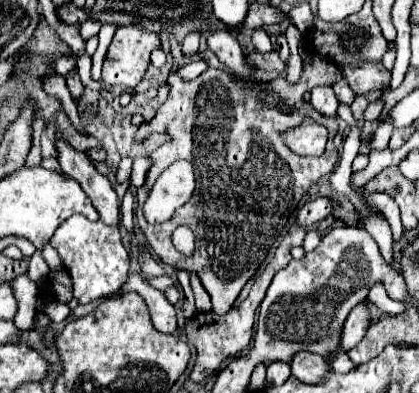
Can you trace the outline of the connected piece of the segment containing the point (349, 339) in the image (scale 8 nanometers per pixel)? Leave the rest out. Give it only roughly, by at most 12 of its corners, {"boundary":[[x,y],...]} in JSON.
{"boundary":[[364,303],[344,323],[340,349],[350,351],[370,325]]}

